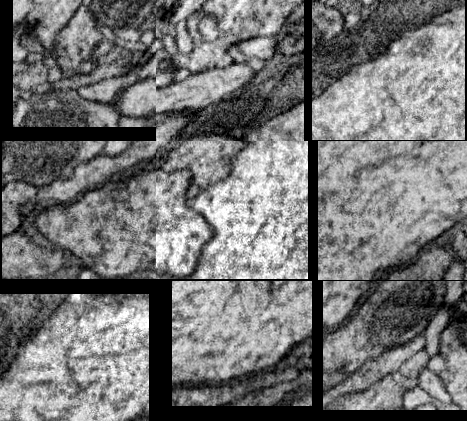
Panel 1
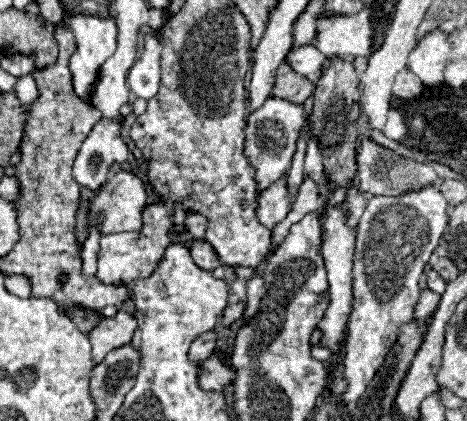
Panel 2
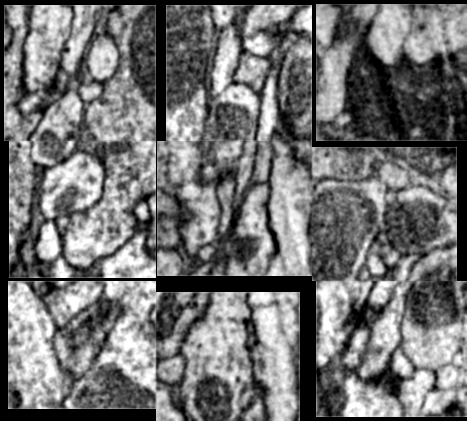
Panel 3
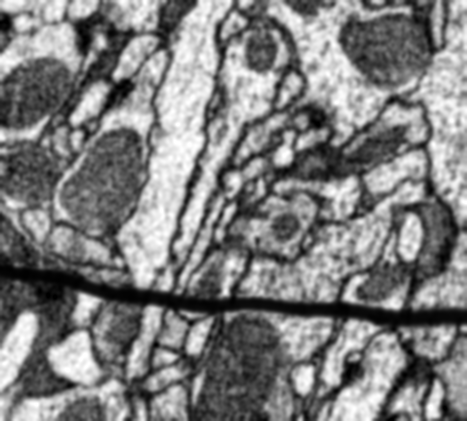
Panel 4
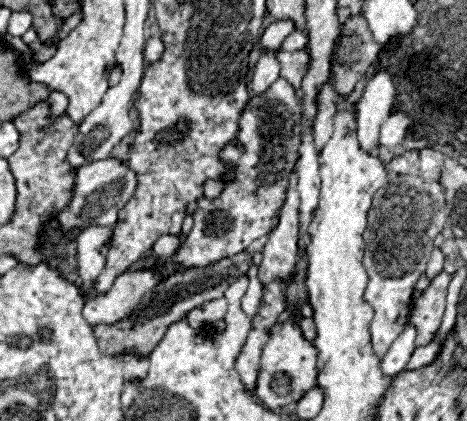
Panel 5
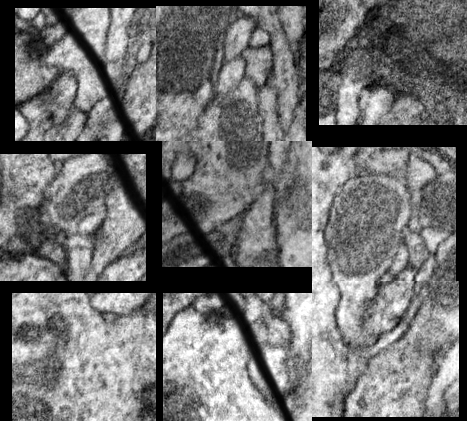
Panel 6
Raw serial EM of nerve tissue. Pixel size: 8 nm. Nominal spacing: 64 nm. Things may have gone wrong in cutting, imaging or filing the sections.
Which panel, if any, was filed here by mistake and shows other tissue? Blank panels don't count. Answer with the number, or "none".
1

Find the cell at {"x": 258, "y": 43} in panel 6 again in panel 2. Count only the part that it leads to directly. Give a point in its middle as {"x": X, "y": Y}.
{"x": 306, "y": 61}

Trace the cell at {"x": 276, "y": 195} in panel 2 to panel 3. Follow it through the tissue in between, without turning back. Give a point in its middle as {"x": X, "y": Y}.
{"x": 225, "y": 190}

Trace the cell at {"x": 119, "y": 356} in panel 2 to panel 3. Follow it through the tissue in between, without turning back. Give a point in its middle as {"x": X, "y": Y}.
{"x": 77, "y": 345}

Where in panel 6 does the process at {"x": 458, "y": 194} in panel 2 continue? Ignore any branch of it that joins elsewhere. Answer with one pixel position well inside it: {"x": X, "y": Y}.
{"x": 421, "y": 174}

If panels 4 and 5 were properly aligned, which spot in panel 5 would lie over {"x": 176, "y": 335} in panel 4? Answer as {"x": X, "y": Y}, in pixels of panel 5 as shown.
{"x": 289, "y": 60}

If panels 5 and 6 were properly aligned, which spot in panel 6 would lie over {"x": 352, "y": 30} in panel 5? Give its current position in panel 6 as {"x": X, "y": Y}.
{"x": 329, "y": 5}

